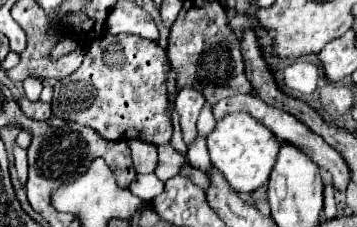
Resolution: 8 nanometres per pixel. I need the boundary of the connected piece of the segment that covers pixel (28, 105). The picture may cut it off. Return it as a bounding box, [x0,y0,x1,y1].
[18,97,52,121]

